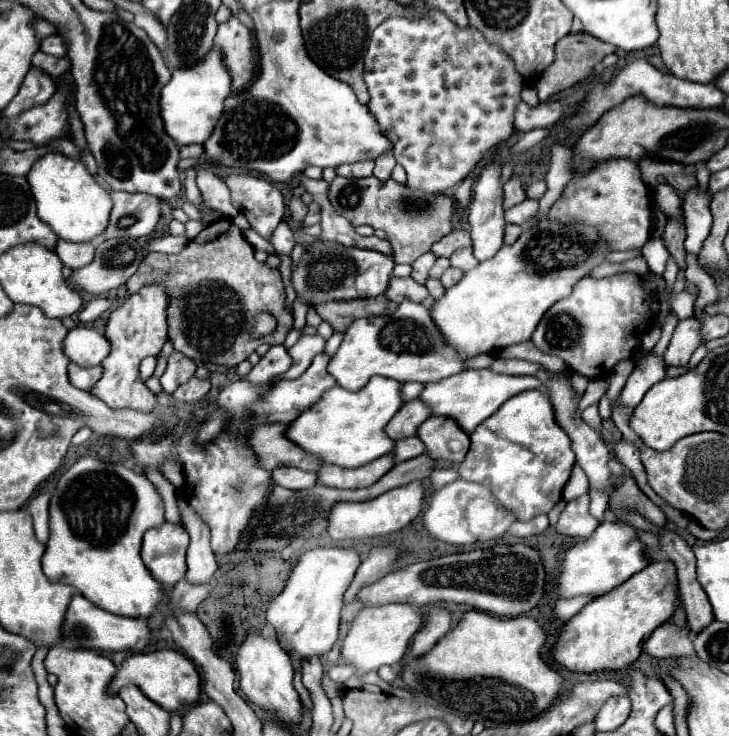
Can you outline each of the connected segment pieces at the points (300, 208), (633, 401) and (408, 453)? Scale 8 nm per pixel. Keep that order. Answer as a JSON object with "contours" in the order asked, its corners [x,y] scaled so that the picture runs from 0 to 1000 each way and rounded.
{"contours":[[[[398,269],[392,280],[398,283],[401,296],[403,296],[406,302],[414,302],[414,299],[417,299],[417,293],[420,293],[420,288],[422,288],[422,280],[414,274],[414,269]]],[[[897,478],[881,484],[870,500],[870,505],[864,508],[853,535],[850,535],[850,549],[856,552],[875,552],[878,543],[883,541],[883,535],[905,516],[911,516],[914,511],[914,495],[911,495],[911,484],[900,484]]],[[[573,592],[554,595],[554,598],[543,601],[540,622],[543,622],[543,628],[554,628],[554,625],[562,625],[562,622],[571,622],[571,620],[576,620],[582,611],[584,611],[584,606],[579,603],[579,598],[576,598]]]]}

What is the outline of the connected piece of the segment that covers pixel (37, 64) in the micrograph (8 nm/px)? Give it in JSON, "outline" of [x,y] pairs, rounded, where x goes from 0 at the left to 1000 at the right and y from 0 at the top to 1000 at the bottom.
{"outline":[[[52,68],[52,71],[44,76],[44,90],[47,90],[47,92],[55,92],[58,98],[69,101],[71,106],[80,106],[82,101],[88,101],[88,98],[96,92],[96,84],[93,84],[93,79],[66,76],[66,73],[60,73],[60,71]]]}

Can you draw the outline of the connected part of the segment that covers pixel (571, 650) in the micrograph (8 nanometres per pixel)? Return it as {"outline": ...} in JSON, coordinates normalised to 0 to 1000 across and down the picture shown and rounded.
{"outline":[[[919,761],[894,764],[883,777],[804,821],[790,837],[785,837],[760,878],[760,897],[790,913],[861,908],[878,891],[881,872],[886,872],[905,848],[916,845],[927,826],[930,788],[925,766]]]}

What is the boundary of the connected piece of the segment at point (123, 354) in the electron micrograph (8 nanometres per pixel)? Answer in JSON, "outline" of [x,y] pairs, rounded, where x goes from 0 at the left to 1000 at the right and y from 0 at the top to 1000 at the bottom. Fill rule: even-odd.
{"outline":[[[217,386],[198,389],[187,399],[178,399],[178,405],[162,416],[145,440],[145,457],[154,467],[154,476],[148,486],[140,492],[143,508],[132,519],[126,530],[121,530],[126,538],[143,543],[151,554],[181,554],[192,560],[209,560],[214,552],[214,538],[200,527],[189,508],[189,497],[200,484],[217,484],[225,465],[230,462],[230,438],[228,438],[228,416],[230,416],[230,399]]]}

